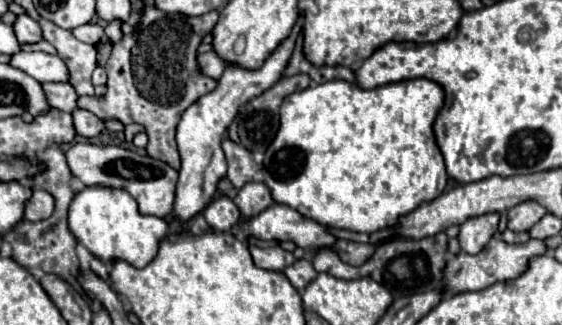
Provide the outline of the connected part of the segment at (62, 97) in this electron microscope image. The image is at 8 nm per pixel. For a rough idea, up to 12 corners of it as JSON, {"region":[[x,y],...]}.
{"region":[[43,84],[49,104],[61,112],[77,110],[71,84]]}

